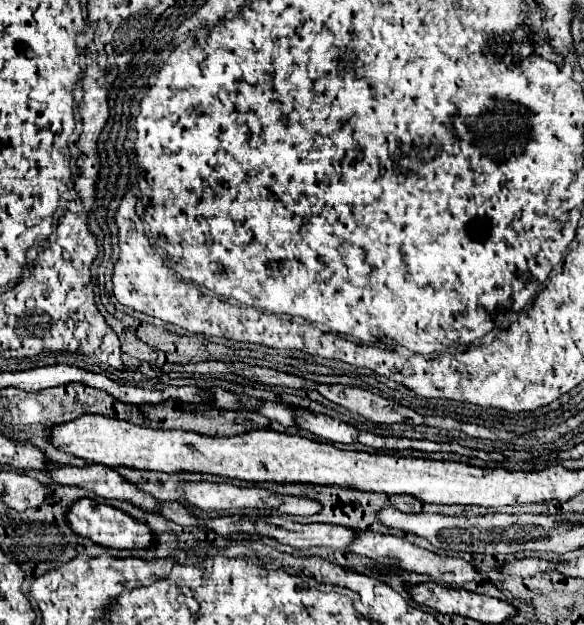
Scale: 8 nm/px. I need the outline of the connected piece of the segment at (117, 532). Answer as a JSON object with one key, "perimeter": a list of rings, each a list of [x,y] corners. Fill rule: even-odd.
{"perimeter":[[[82,498],[70,508],[68,524],[82,538],[88,538],[100,546],[114,548],[114,550],[142,550],[142,548],[150,548],[156,542],[154,532],[146,524],[140,524],[138,520],[134,520],[132,516],[128,516],[126,512],[114,506],[98,504],[92,498]]]}

